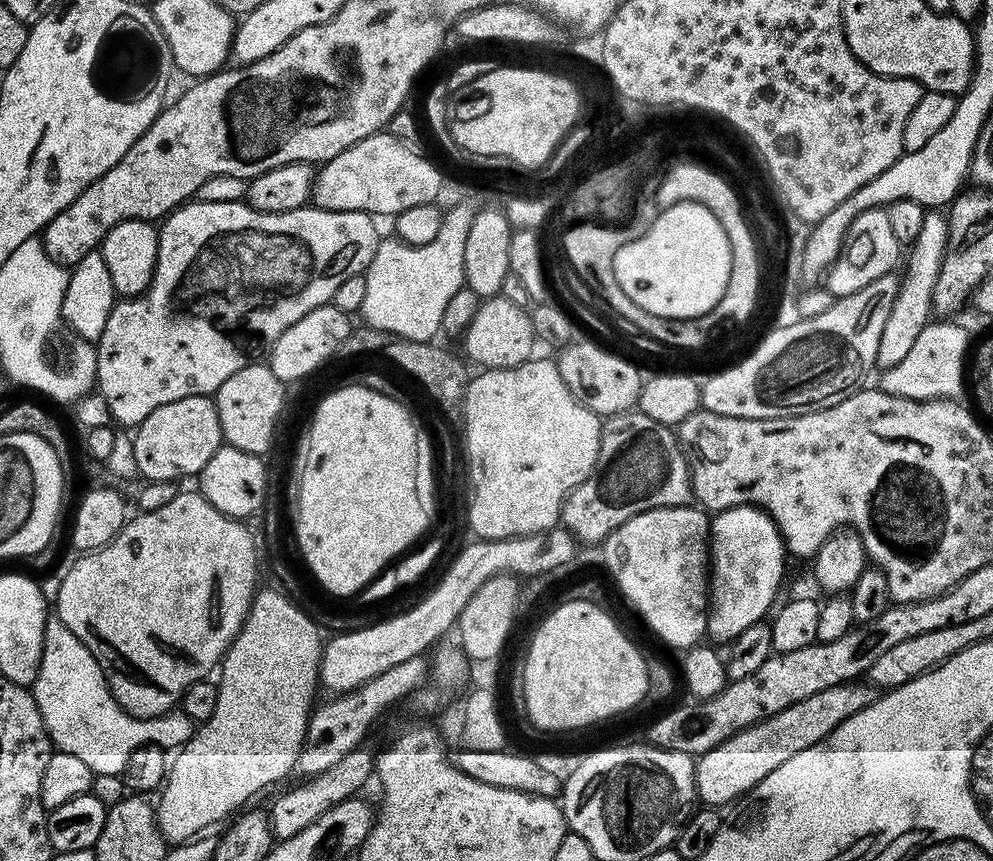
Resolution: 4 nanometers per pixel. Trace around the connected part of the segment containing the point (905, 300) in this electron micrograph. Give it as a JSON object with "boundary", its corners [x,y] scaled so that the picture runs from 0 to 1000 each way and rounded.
{"boundary":[[[936,245],[928,258],[928,268],[916,286],[915,293],[918,294],[914,297],[914,312],[908,316],[904,346],[900,348],[900,360],[896,360],[896,369],[892,369],[892,379],[888,382],[888,397],[884,397],[882,412],[883,429],[891,430],[904,425],[908,416],[919,405],[920,397],[930,381],[937,375],[937,368],[940,366],[941,328],[945,328],[945,314],[949,314],[949,300],[953,289],[955,257],[946,245]]]}

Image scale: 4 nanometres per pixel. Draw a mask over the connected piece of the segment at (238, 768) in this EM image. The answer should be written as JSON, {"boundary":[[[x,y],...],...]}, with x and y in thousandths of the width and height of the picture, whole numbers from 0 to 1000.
{"boundary":[[[259,686],[250,717],[246,720],[246,726],[242,728],[241,736],[235,741],[234,748],[230,751],[229,757],[226,758],[225,768],[221,772],[220,780],[223,780],[222,800],[218,804],[218,819],[213,822],[213,833],[205,842],[201,841],[196,847],[189,864],[176,875],[177,884],[174,882],[171,891],[168,893],[168,902],[164,908],[163,919],[160,921],[160,925],[162,923],[161,934],[159,929],[159,933],[156,935],[157,957],[161,961],[161,967],[164,969],[166,976],[174,981],[179,981],[198,974],[202,969],[213,964],[217,957],[224,956],[229,948],[232,948],[231,950],[237,949],[247,937],[245,934],[249,929],[256,928],[265,915],[270,915],[273,911],[278,911],[281,906],[288,905],[294,894],[296,897],[301,885],[302,873],[305,871],[306,859],[309,857],[311,833],[316,826],[314,812],[318,808],[318,799],[320,800],[322,764],[324,761],[324,742],[322,743],[322,741],[324,741],[323,732],[318,729],[316,722],[309,720],[308,713],[304,708],[300,708],[300,704],[285,686]]]}

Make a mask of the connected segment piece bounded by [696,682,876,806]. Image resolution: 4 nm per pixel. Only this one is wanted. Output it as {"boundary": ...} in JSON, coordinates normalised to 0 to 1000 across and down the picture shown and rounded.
{"boundary":[[[855,792],[828,801],[828,806],[816,806],[816,811],[808,811],[808,815],[800,815],[800,820],[736,855],[727,866],[719,866],[719,871],[701,883],[702,926],[710,935],[726,936],[743,928],[748,920],[756,921],[788,885],[796,885],[800,876],[816,871],[816,866],[831,859],[852,834],[874,822],[882,806],[875,796],[868,796]]]}

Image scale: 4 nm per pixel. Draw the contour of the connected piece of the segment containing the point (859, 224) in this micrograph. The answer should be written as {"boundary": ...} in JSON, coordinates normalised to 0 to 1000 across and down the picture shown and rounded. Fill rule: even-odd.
{"boundary":[[[888,242],[872,244],[867,251],[860,253],[850,278],[850,287],[846,289],[845,297],[832,317],[832,332],[844,346],[860,341],[868,337],[868,332],[876,332],[880,323],[888,323],[899,315],[903,310],[901,307],[906,293],[908,297],[908,286],[904,276],[900,276],[893,245]]]}

